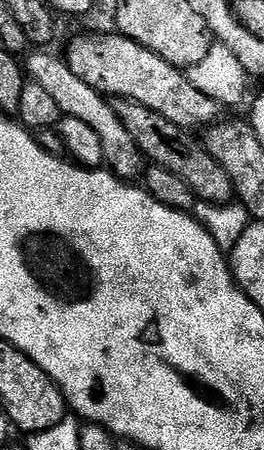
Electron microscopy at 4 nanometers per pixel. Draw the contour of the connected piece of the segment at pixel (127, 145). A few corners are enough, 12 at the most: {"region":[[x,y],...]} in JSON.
{"region":[[44,48],[27,77],[102,140],[111,173],[139,179],[146,159],[115,105]]}

